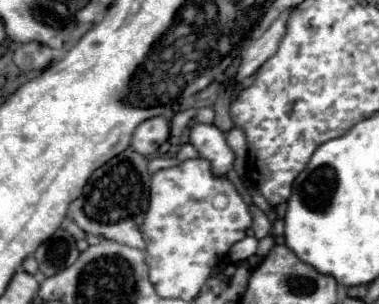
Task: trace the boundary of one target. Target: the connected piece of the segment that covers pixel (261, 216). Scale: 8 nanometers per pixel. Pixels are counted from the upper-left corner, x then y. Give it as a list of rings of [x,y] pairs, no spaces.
[[[251,205],[249,211],[251,211],[251,215],[253,215],[253,231],[255,231],[255,237],[261,239],[261,237],[269,235],[269,231],[271,231],[271,223],[269,223],[267,215],[265,215],[259,207],[255,207],[255,205]]]

